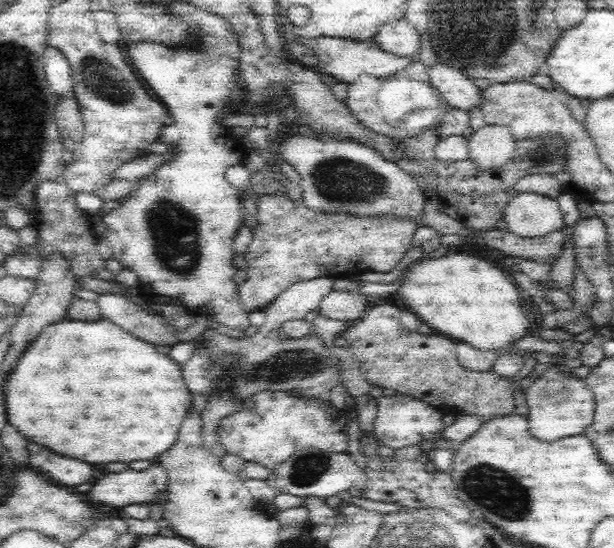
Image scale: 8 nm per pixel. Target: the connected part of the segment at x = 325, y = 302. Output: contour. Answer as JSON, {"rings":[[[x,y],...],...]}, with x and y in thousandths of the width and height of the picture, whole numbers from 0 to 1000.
{"rings":[[[539,531],[521,547],[513,573],[523,573],[542,584],[562,584],[578,589],[601,566],[594,538],[575,531]]]}

